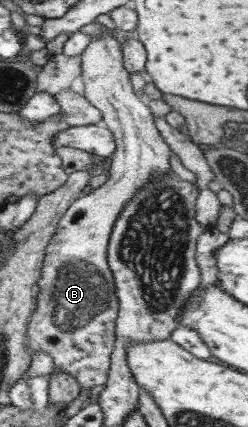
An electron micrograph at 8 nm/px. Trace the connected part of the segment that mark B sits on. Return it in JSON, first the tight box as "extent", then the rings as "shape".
{"extent":[28,34,175,389],"shape":[[[101,34],[96,39],[93,38],[93,40],[91,40],[91,44],[87,46],[82,55],[83,64],[81,64],[81,66],[83,67],[83,72],[81,74],[81,78],[84,84],[84,96],[102,113],[103,124],[105,124],[105,126],[115,136],[117,150],[115,151],[115,154],[112,154],[110,157],[111,168],[109,170],[110,175],[107,182],[99,188],[91,190],[90,193],[87,193],[77,199],[69,207],[68,213],[61,218],[60,228],[57,229],[57,234],[56,237],[53,238],[52,244],[48,246],[48,257],[45,258],[45,266],[44,269],[41,270],[43,271],[43,274],[41,274],[40,280],[40,297],[39,300],[37,300],[38,305],[36,314],[33,315],[33,321],[28,327],[28,336],[31,340],[30,354],[35,353],[35,351],[44,351],[47,352],[53,359],[52,374],[54,374],[54,372],[58,372],[58,370],[64,370],[64,372],[68,372],[68,374],[75,376],[77,381],[80,382],[82,388],[90,387],[91,389],[94,386],[102,384],[107,385],[110,371],[113,366],[113,352],[116,350],[116,323],[119,319],[121,305],[116,291],[116,278],[113,276],[112,267],[108,261],[108,246],[110,245],[113,229],[116,228],[116,222],[117,220],[120,220],[121,214],[125,212],[125,205],[129,204],[129,201],[133,200],[133,197],[137,196],[137,191],[139,191],[143,185],[147,185],[147,182],[149,181],[155,181],[155,177],[159,177],[161,173],[171,173],[171,156],[173,156],[175,152],[173,152],[173,149],[169,146],[169,144],[167,144],[167,142],[165,142],[165,138],[163,138],[161,131],[157,128],[154,116],[151,114],[151,108],[147,105],[147,100],[144,97],[137,96],[137,92],[135,92],[135,88],[133,88],[133,84],[131,84],[131,78],[129,75],[130,72],[128,71],[128,67],[124,64],[123,44],[119,42],[119,40],[116,40],[115,36],[112,37],[111,34]]]}

